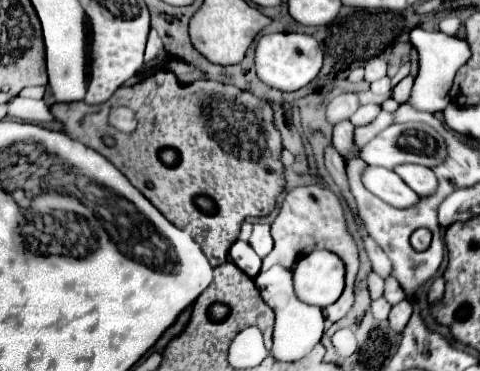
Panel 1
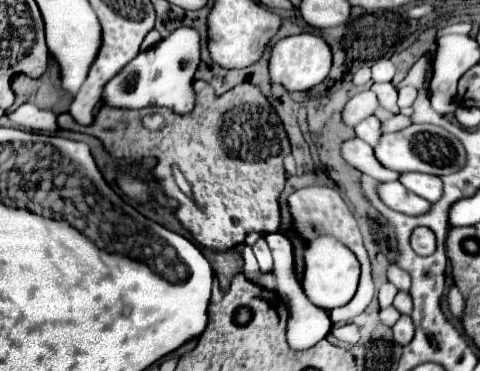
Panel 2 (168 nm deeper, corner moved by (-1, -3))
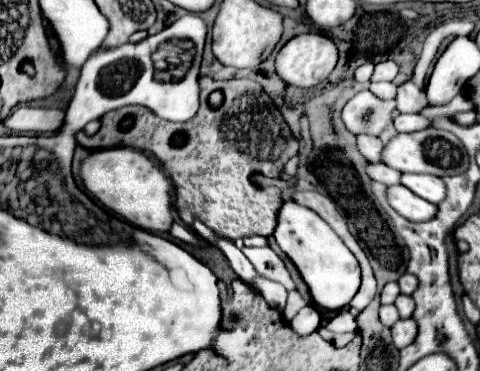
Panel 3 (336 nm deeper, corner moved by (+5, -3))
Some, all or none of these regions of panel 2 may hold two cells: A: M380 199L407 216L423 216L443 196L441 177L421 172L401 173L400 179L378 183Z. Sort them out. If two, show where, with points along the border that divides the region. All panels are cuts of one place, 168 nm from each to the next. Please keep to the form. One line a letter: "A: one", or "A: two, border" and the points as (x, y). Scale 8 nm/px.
A: two, border (399, 180), (406, 187), (431, 203)

